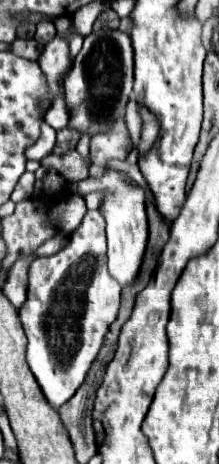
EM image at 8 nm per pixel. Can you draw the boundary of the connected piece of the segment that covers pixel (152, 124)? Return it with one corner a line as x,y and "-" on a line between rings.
140,105
140,115
142,115
142,139
138,143
138,153
144,153
152,147
152,143
158,137
158,119
142,105

